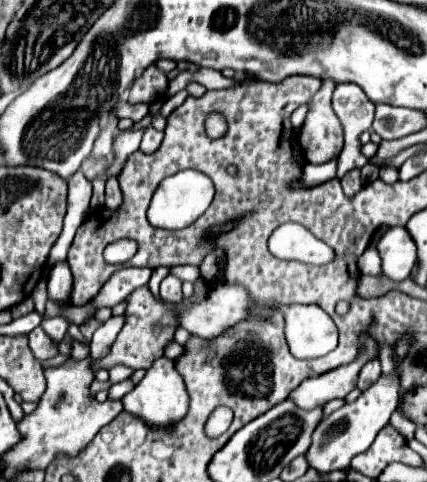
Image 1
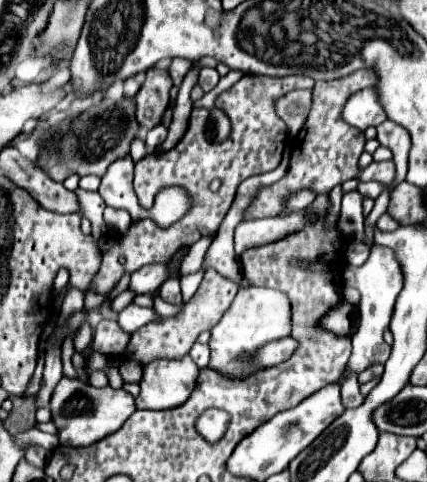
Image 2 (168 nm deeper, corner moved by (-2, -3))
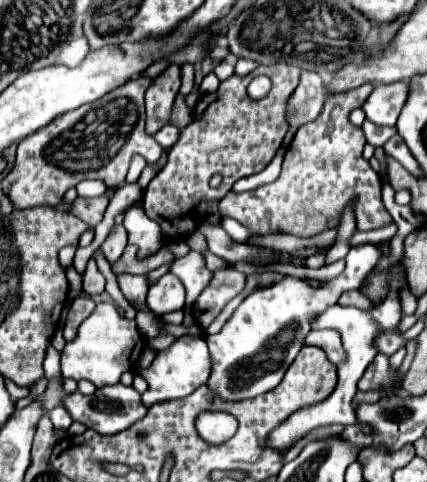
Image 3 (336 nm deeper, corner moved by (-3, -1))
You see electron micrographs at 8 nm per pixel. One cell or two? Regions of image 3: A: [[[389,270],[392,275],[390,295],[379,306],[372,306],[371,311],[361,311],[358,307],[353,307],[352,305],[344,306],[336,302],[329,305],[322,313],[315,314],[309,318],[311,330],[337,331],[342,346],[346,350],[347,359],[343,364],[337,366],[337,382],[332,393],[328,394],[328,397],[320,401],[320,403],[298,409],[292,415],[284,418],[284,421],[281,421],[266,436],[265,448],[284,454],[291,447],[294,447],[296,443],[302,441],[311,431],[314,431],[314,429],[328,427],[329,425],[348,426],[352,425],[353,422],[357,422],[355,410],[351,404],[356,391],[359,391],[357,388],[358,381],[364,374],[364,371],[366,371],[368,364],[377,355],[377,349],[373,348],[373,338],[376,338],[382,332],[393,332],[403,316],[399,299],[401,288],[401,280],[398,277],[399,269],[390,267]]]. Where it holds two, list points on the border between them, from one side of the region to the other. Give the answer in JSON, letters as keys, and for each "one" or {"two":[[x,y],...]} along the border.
{"A":"one"}

